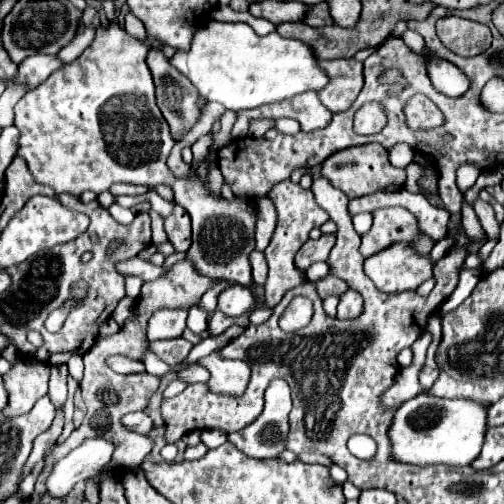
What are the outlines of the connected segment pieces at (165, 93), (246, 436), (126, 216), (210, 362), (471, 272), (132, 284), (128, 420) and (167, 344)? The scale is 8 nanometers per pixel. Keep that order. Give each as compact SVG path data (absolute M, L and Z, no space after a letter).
M149 50L147 66L153 74L157 106L171 128L171 136L183 136L197 124L201 114L201 108L197 104L197 90L189 80L185 80L185 76L181 76L181 72L177 72L167 62L159 50Z
M273 380L265 392L265 410L261 412L261 416L253 424L249 424L247 428L229 434L229 442L251 458L257 458L257 460L277 458L285 450L285 436L289 432L289 426L287 426L289 410L291 410L291 392L289 392L287 382Z
M111 204L107 210L109 210L109 214L111 214L117 222L121 222L121 224L129 224L129 222L135 218L135 214L131 212L131 210L121 208L119 204Z
M213 352L207 358L197 360L195 364L207 368L211 372L209 380L209 390L213 394L227 394L227 396L243 396L249 378L251 378L251 368L243 360L223 360L217 352Z
M465 269L459 275L459 283L452 294L439 308L439 314L444 315L459 306L473 291L479 280L481 271L479 269Z
M129 276L129 278L125 278L125 292L129 298L137 298L139 296L142 285L144 282L141 282L139 278L135 278L135 276Z
M131 412L129 416L123 416L121 422L133 430L133 432L139 432L139 434L149 434L151 428L153 428L153 420L145 414L145 412Z
M175 338L175 340L161 340L161 342L153 342L151 344L151 350L153 354L157 354L165 364L169 366L177 366L181 364L187 354L191 352L193 344L183 340L183 338Z

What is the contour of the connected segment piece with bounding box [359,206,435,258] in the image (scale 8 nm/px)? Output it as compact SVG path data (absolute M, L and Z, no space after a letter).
M379 208L375 210L375 222L369 232L361 236L359 252L369 258L395 242L407 242L417 254L427 256L435 244L425 232L419 230L419 222L407 208Z

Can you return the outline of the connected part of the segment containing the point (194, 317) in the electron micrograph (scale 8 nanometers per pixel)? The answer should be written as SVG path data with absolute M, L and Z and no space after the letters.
M199 306L191 308L189 316L187 316L187 328L191 332L195 332L195 334L201 334L207 328L207 320L209 320L209 316L205 316Z

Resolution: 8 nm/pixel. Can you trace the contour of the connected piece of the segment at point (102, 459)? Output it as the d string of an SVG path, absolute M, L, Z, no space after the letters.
M85 440L51 470L45 492L53 498L65 498L77 482L97 476L111 460L113 444L107 440Z

